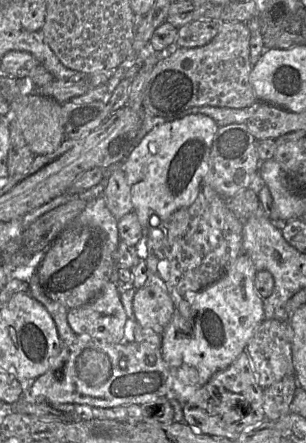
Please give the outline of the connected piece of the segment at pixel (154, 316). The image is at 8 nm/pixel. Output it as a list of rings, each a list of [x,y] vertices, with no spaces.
[[[149,271],[144,285],[135,291],[132,306],[134,320],[161,335],[175,311],[165,282],[156,272]]]

